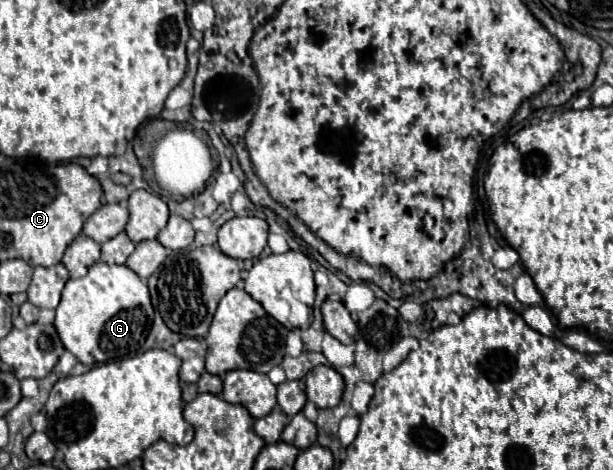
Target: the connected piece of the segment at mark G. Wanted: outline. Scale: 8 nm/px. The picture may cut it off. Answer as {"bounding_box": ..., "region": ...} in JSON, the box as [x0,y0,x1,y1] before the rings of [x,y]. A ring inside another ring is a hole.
{"bounding_box":[55,262,154,364],"region":[[[95,262],[83,278],[71,278],[57,306],[55,328],[63,346],[81,364],[99,364],[137,354],[143,346],[154,319],[147,284],[127,266]]]}

